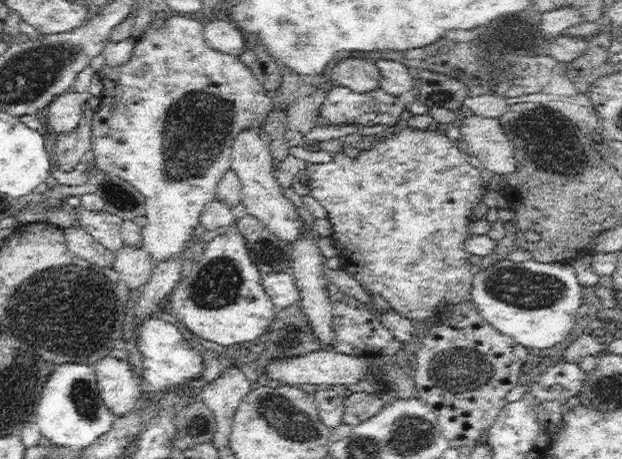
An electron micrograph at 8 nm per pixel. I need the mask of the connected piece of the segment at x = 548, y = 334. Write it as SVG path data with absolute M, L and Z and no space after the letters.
M492 258L484 266L475 270L472 283L471 299L483 320L496 328L503 336L512 338L516 343L524 345L534 353L537 353L535 349L563 345L563 339L568 337L574 329L577 310L582 305L582 284L571 264L542 263L533 259L514 263L508 258L500 261Z

